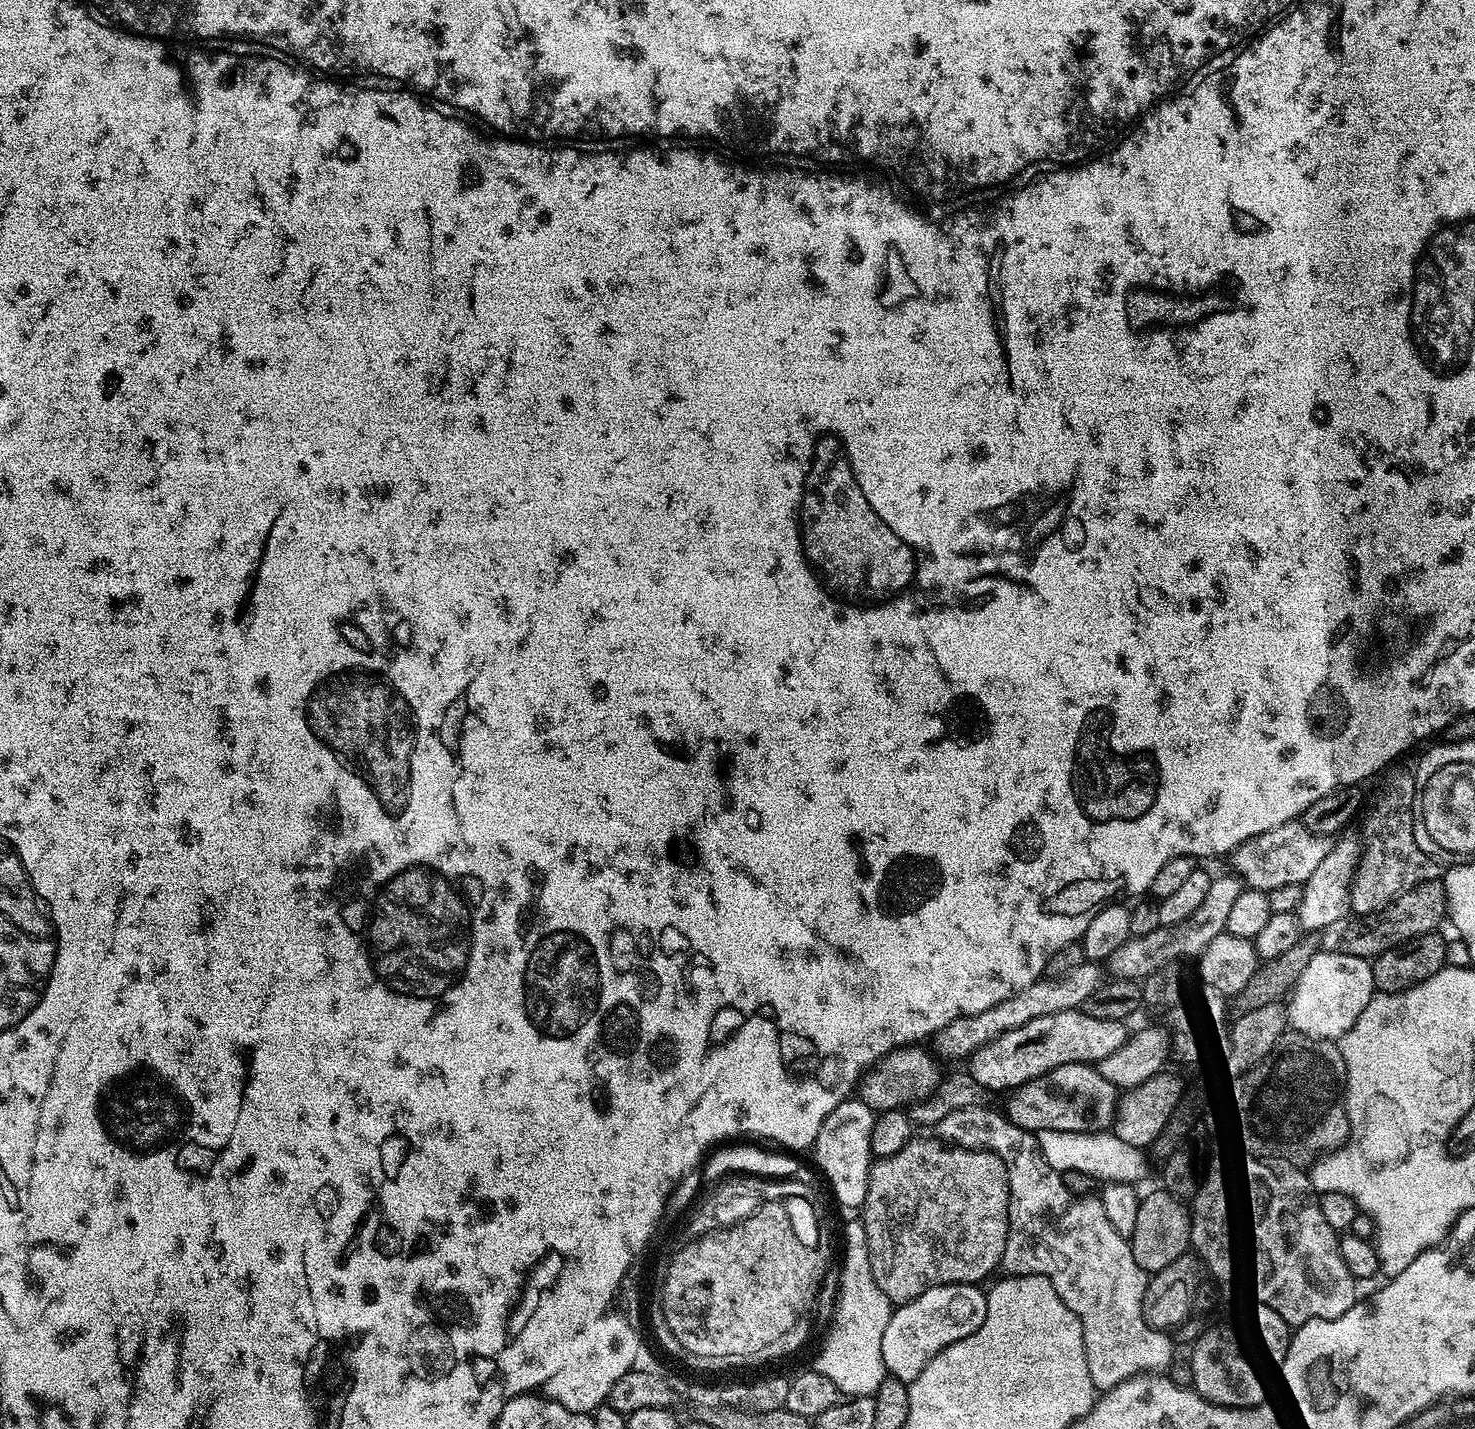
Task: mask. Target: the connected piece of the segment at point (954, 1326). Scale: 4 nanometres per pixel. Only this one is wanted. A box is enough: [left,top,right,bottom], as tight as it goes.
[881,1284,986,1382]

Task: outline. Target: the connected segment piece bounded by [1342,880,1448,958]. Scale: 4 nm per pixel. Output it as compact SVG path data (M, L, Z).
M1428 880L1425 884L1419 884L1417 888L1403 892L1381 912L1373 912L1371 916L1363 917L1361 924L1364 925L1349 934L1348 941L1342 944L1343 951L1367 958L1381 956L1386 950L1437 931L1443 920L1445 923L1447 911L1448 895L1444 892L1443 883L1440 880Z

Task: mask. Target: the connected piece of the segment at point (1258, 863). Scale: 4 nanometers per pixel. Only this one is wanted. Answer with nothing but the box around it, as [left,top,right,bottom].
[1230,822,1329,893]

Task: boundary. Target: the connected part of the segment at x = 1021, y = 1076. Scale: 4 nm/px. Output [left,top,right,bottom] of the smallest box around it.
[966,1010,1130,1093]

